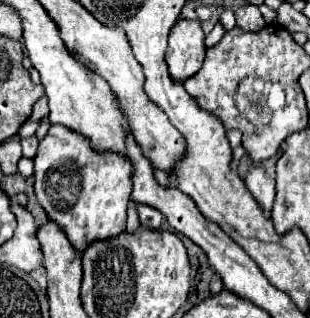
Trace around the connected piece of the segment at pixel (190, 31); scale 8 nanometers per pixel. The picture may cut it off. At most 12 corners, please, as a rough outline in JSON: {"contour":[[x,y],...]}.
{"contour":[[180,18],[168,36],[166,64],[174,80],[204,62],[198,20]]}

